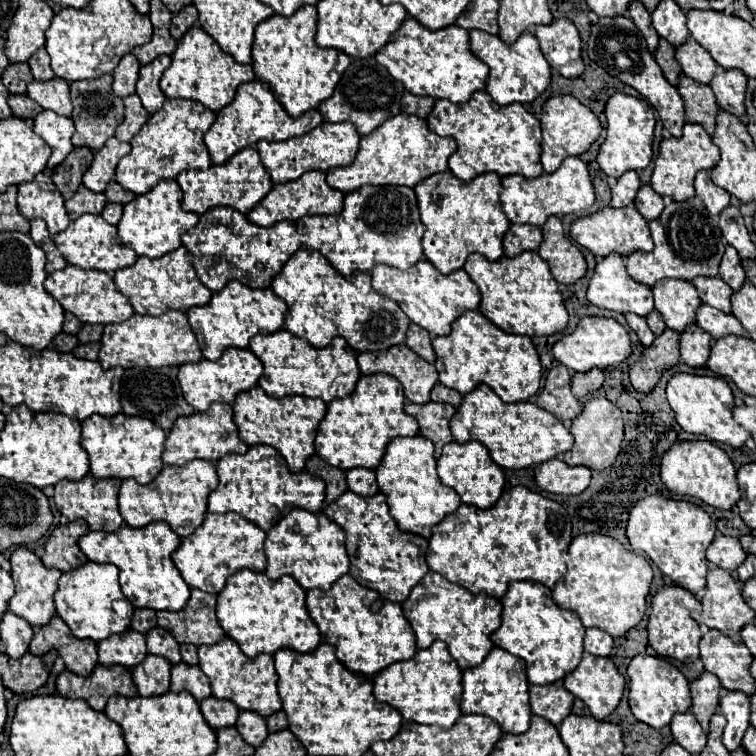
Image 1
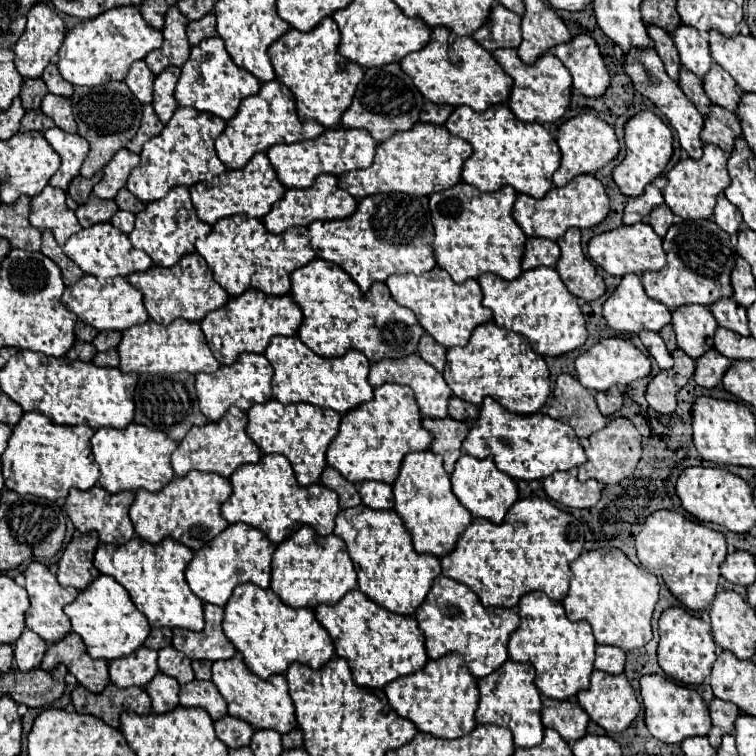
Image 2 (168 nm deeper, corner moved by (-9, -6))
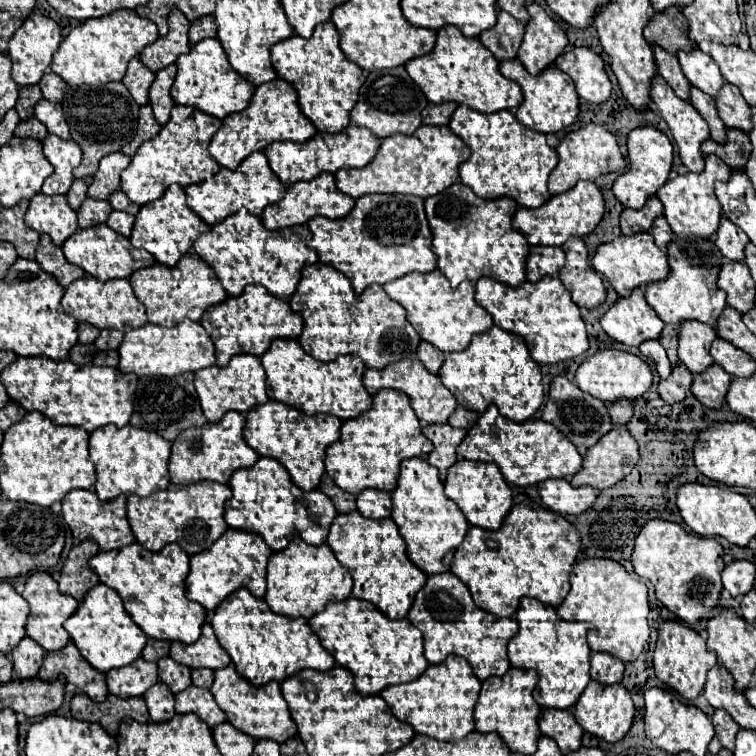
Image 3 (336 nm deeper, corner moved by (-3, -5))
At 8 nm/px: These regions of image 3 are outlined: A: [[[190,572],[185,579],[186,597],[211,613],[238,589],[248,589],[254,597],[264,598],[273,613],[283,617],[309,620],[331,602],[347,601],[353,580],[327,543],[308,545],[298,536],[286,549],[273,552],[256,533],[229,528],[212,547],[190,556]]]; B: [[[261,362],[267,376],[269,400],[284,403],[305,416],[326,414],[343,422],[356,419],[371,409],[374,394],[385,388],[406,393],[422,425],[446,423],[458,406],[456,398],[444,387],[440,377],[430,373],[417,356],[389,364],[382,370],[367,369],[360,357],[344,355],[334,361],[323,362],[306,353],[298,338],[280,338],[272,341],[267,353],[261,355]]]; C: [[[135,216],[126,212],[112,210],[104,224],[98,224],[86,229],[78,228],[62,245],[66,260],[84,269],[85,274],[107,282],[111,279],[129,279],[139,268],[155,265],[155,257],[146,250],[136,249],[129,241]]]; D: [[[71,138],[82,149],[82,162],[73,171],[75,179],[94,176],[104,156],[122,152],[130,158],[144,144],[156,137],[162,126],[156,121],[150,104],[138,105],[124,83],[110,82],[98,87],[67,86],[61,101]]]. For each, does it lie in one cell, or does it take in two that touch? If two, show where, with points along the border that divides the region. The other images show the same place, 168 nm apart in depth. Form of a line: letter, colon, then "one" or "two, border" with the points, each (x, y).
A: two, border (272, 551), (266, 564), (266, 589), (263, 597)
B: two, border (366, 367), (362, 375), (362, 382), (365, 389), (372, 396)
C: two, border (106, 222), (112, 229), (128, 238)
D: two, border (141, 106), (138, 109), (135, 134), (121, 151)

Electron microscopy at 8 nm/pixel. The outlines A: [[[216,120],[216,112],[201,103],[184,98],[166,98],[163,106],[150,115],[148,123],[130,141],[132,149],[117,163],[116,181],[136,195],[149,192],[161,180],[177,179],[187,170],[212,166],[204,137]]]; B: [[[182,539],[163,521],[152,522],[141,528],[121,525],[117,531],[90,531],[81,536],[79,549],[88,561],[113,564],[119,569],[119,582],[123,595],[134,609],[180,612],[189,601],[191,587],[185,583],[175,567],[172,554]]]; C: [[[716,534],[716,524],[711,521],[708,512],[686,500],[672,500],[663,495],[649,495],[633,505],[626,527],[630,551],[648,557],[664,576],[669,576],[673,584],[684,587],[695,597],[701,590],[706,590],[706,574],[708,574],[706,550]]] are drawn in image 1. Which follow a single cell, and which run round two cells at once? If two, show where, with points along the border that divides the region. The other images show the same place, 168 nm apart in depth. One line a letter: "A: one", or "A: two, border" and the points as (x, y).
A: one
B: one
C: one

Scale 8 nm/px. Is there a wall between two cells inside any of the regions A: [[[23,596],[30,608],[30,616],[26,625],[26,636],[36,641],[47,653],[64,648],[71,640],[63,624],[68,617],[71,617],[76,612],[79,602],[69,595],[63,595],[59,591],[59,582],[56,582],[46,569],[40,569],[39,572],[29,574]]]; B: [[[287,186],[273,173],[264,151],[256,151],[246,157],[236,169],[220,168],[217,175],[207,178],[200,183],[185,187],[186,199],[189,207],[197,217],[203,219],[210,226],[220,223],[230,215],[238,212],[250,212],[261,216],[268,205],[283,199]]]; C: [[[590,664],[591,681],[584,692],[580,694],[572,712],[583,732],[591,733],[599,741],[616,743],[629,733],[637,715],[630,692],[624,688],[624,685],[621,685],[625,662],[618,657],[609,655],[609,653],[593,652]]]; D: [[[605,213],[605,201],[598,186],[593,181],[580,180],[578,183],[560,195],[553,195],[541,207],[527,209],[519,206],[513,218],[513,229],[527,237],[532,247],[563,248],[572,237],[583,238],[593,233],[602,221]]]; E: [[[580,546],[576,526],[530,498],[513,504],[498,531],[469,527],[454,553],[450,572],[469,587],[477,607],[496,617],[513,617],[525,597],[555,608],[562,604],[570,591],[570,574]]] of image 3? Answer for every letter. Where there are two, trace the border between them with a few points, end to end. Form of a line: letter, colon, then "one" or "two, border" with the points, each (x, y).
A: one
B: one
C: two, border (591, 680), (597, 680), (601, 684), (620, 684)
D: one
E: one

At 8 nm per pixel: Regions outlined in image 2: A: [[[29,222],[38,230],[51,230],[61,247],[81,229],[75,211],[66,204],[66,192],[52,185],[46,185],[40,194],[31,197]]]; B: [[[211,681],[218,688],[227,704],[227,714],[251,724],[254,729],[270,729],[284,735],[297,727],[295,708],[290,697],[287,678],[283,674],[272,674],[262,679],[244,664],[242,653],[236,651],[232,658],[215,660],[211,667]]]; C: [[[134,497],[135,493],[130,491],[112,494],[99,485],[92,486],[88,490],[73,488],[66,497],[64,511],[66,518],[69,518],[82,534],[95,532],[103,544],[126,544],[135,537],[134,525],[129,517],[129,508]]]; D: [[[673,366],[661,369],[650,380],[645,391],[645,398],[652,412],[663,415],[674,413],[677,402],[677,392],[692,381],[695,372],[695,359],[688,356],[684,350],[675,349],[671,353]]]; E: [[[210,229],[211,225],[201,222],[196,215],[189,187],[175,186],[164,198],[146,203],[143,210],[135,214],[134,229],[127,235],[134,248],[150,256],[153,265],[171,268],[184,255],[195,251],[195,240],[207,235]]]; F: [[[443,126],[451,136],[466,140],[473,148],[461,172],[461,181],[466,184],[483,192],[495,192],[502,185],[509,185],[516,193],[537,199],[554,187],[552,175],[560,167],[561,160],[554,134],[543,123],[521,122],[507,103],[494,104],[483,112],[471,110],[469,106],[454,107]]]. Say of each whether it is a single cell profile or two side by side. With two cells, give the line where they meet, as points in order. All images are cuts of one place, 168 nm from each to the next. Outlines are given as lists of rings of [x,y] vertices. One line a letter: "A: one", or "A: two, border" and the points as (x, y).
A: one
B: one
C: one
D: one
E: one
F: one

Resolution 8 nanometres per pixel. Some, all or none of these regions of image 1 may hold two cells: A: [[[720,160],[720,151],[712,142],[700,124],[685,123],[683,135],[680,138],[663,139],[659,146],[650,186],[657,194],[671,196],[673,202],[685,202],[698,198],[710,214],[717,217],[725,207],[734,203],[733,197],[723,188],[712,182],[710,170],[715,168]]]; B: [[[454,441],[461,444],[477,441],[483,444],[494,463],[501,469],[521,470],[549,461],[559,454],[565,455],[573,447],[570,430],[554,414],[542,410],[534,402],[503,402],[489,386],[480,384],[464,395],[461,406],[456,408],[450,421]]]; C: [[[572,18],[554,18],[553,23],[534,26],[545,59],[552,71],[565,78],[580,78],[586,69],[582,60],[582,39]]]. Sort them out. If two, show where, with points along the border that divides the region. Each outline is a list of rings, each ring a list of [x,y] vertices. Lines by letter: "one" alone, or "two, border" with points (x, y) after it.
A: two, border (709, 171), (701, 169), (695, 175), (693, 186), (696, 197)
B: one
C: one

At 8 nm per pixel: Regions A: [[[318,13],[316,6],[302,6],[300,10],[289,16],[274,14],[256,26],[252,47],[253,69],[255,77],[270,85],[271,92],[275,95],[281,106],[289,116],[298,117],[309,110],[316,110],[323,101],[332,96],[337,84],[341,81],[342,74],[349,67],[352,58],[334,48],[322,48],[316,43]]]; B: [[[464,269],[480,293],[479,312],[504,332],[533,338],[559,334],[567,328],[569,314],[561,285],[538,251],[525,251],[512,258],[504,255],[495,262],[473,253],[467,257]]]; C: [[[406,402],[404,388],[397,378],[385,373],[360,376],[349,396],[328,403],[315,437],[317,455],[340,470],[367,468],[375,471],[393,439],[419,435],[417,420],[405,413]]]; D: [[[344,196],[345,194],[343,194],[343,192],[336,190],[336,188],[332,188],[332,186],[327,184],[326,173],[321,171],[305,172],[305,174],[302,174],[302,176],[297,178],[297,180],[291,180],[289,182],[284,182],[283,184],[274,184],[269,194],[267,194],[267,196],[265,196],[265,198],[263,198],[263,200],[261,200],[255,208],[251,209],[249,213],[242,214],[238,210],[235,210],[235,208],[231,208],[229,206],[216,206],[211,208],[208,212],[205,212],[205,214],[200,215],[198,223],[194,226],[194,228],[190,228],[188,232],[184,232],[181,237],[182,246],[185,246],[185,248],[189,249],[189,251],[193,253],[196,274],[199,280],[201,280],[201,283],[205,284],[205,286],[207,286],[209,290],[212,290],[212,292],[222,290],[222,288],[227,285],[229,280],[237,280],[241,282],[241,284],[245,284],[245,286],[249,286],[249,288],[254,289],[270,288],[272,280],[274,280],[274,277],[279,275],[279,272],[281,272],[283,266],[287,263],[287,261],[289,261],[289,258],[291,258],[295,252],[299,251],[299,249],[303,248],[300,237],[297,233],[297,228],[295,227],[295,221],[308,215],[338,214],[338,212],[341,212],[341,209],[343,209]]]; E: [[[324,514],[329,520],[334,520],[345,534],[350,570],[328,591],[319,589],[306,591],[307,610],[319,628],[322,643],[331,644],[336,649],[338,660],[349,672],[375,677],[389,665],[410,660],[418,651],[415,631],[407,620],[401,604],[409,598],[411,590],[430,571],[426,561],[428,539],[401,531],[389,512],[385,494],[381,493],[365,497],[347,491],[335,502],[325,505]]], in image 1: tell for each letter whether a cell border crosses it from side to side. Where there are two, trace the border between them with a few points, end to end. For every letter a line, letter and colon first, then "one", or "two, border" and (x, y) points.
A: one
B: one
C: one
D: two, border (246, 214), (246, 217), (252, 223), (264, 227), (277, 221), (294, 221)
E: two, border (348, 572), (359, 583), (365, 587), (372, 588), (383, 599), (400, 604)

